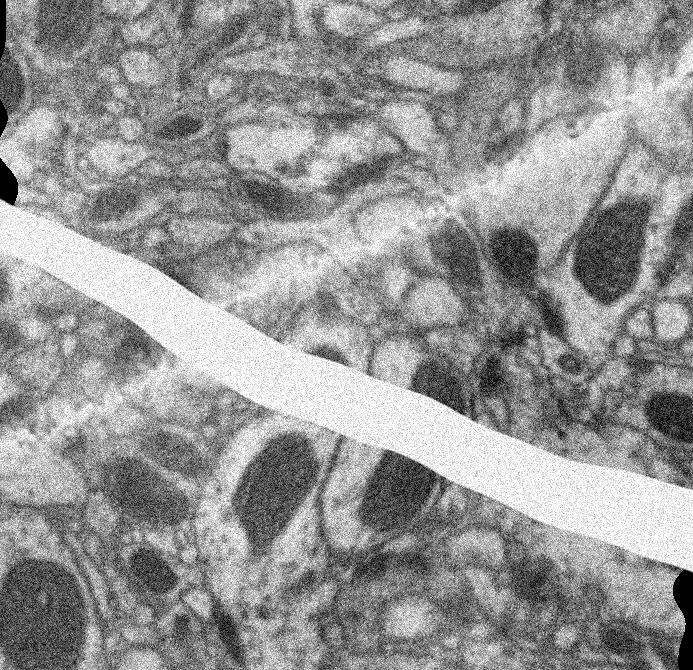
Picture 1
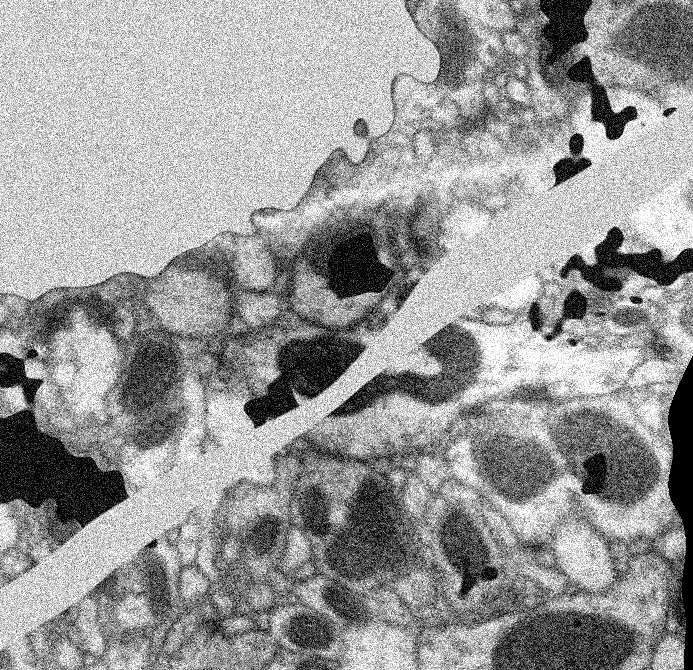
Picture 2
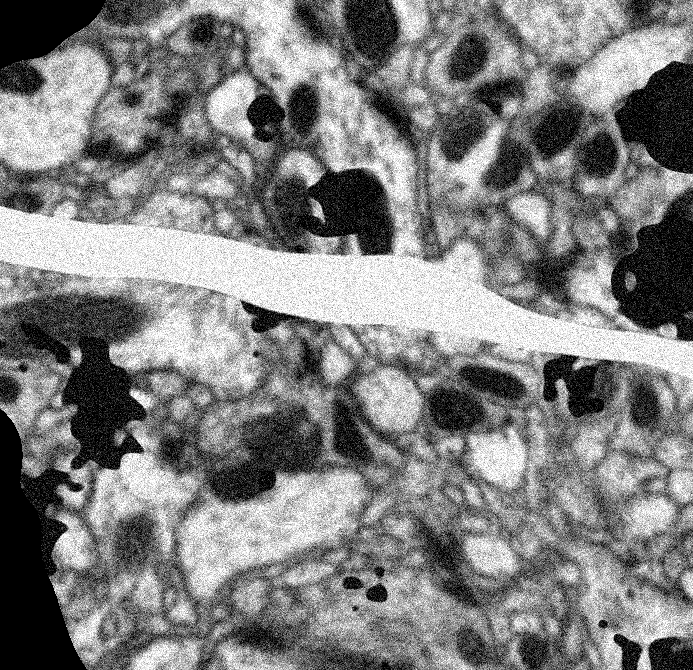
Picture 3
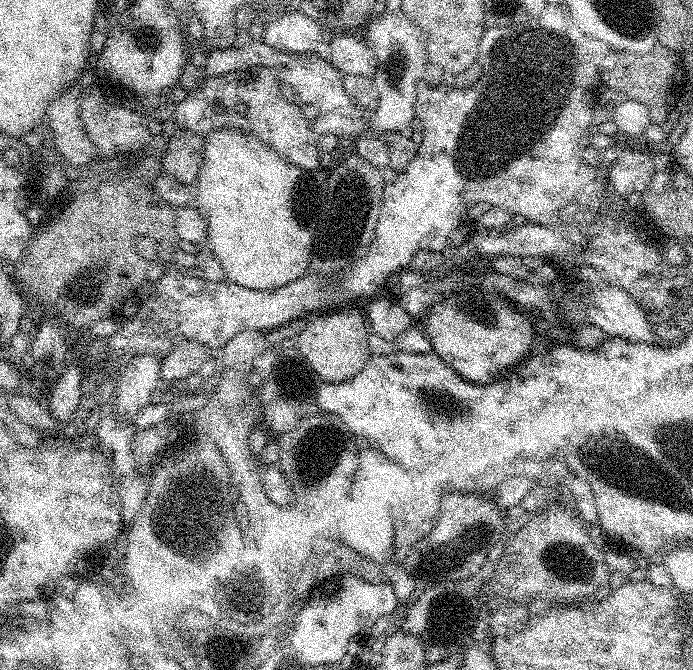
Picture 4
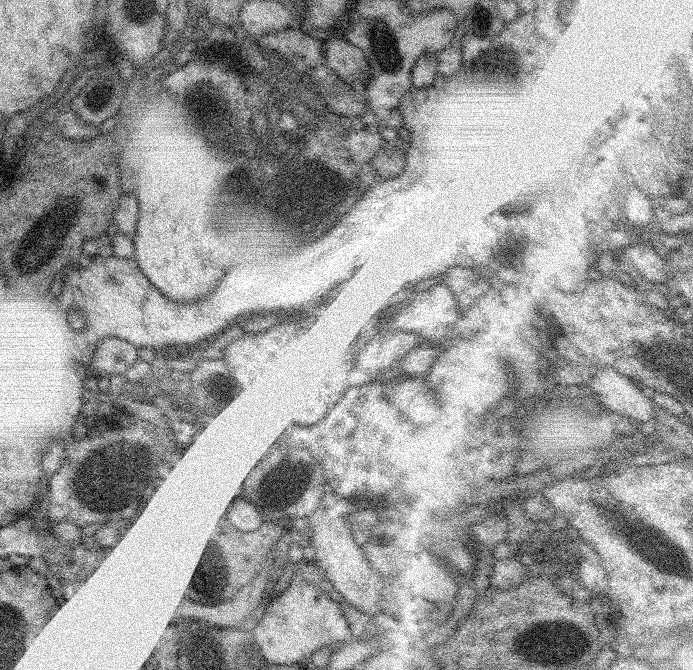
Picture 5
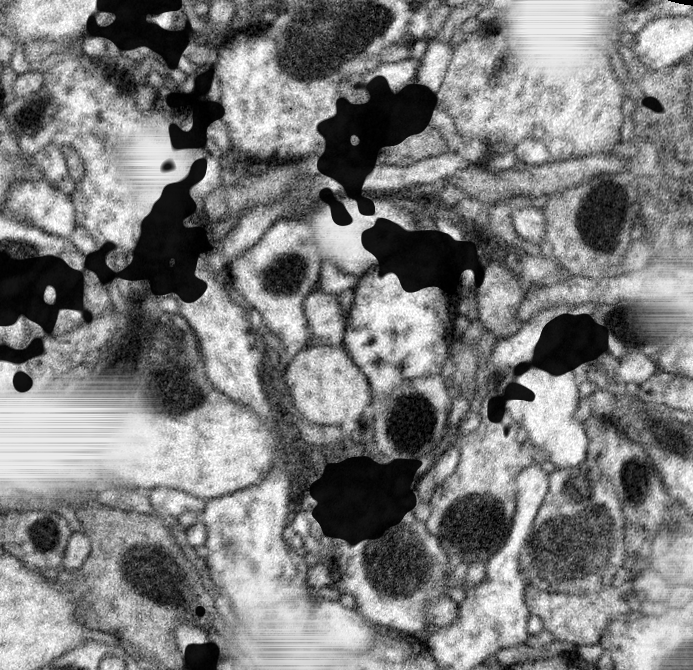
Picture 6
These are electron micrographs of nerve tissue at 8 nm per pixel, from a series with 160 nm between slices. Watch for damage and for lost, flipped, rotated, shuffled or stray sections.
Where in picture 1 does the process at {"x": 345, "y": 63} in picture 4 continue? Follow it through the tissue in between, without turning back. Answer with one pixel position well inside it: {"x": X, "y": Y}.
{"x": 639, "y": 329}

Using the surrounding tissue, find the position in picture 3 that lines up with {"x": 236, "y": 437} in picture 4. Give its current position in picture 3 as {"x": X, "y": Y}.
{"x": 518, "y": 450}

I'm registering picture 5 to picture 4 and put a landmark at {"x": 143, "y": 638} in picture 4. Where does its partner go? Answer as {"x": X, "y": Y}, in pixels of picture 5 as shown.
{"x": 68, "y": 569}

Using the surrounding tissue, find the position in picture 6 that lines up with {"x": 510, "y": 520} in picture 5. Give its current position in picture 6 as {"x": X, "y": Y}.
{"x": 475, "y": 200}

